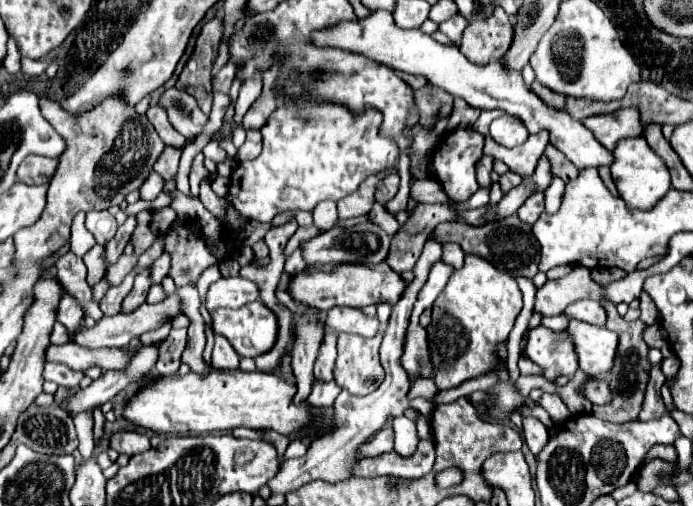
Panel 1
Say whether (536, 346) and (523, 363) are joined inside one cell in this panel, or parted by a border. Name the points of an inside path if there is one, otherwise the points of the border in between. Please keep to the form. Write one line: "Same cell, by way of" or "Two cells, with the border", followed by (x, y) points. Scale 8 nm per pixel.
Two cells, with the border (526, 349), (527, 355), (535, 363), (537, 363), (539, 367), (542, 367), (542, 376)

